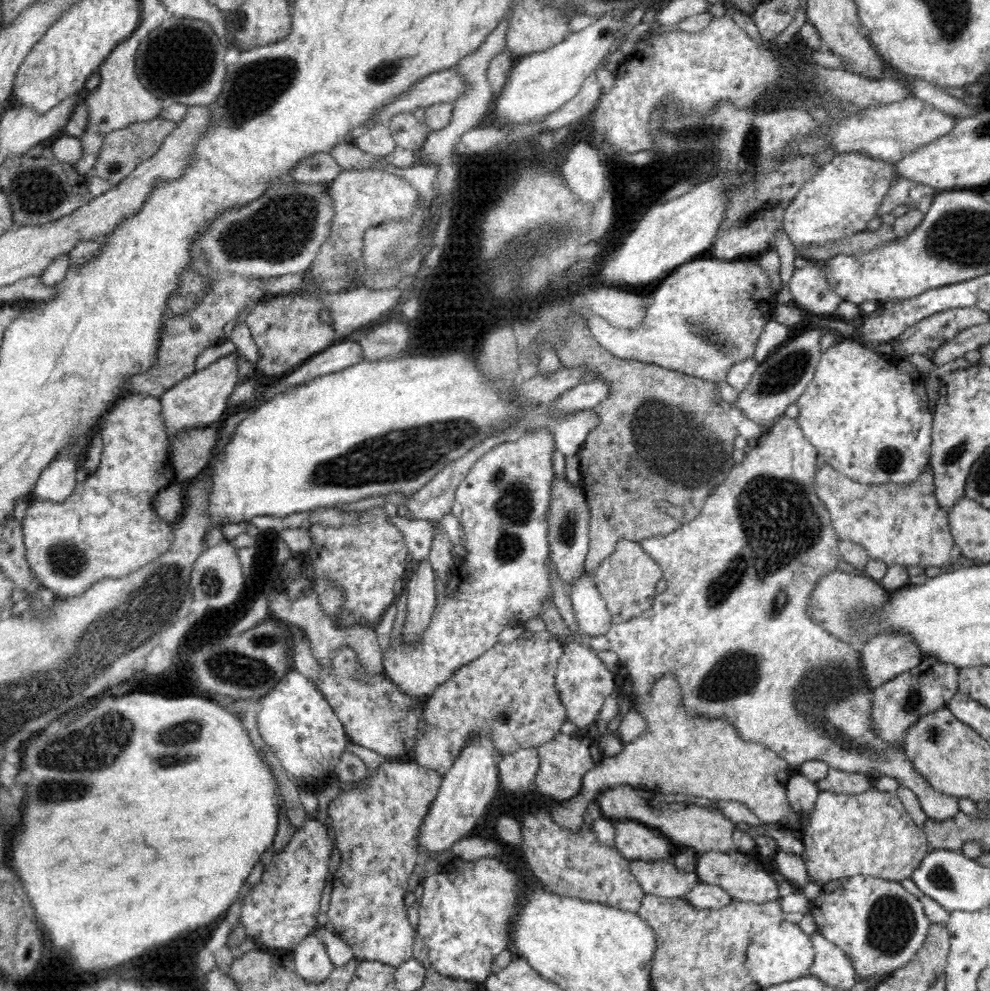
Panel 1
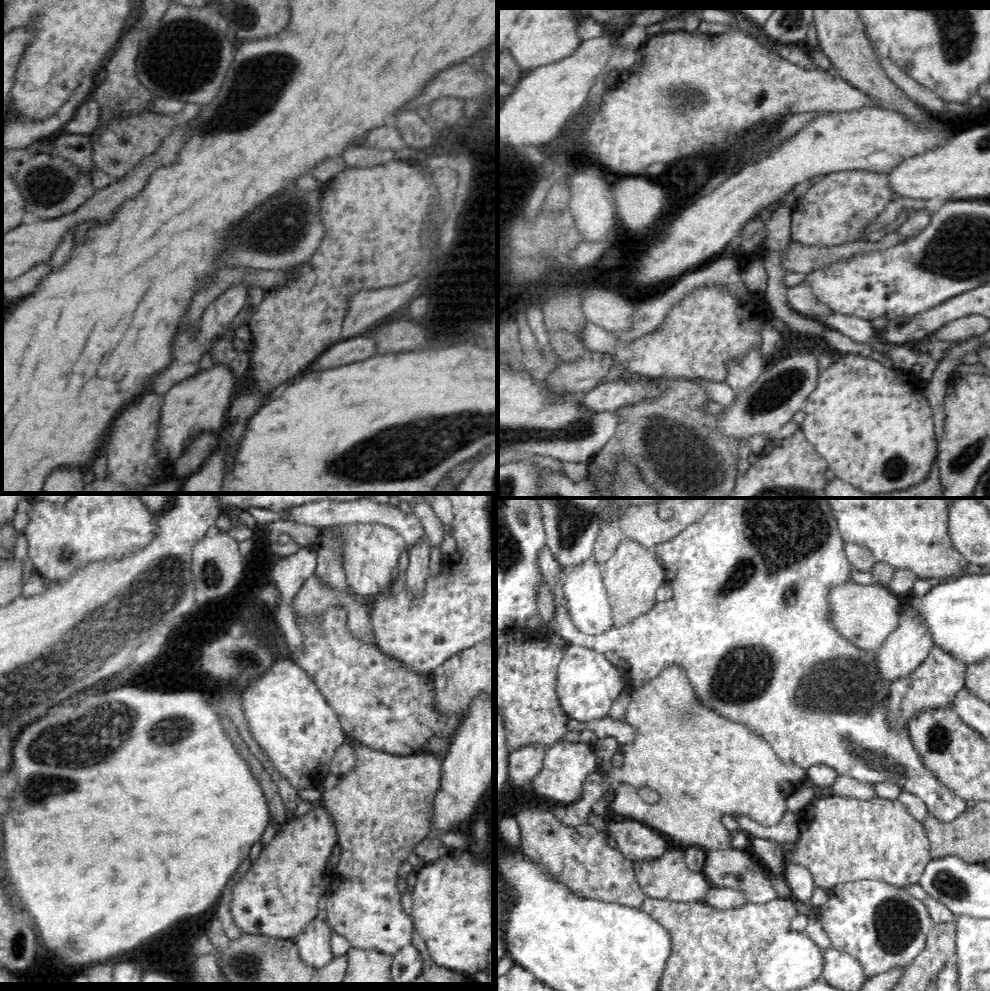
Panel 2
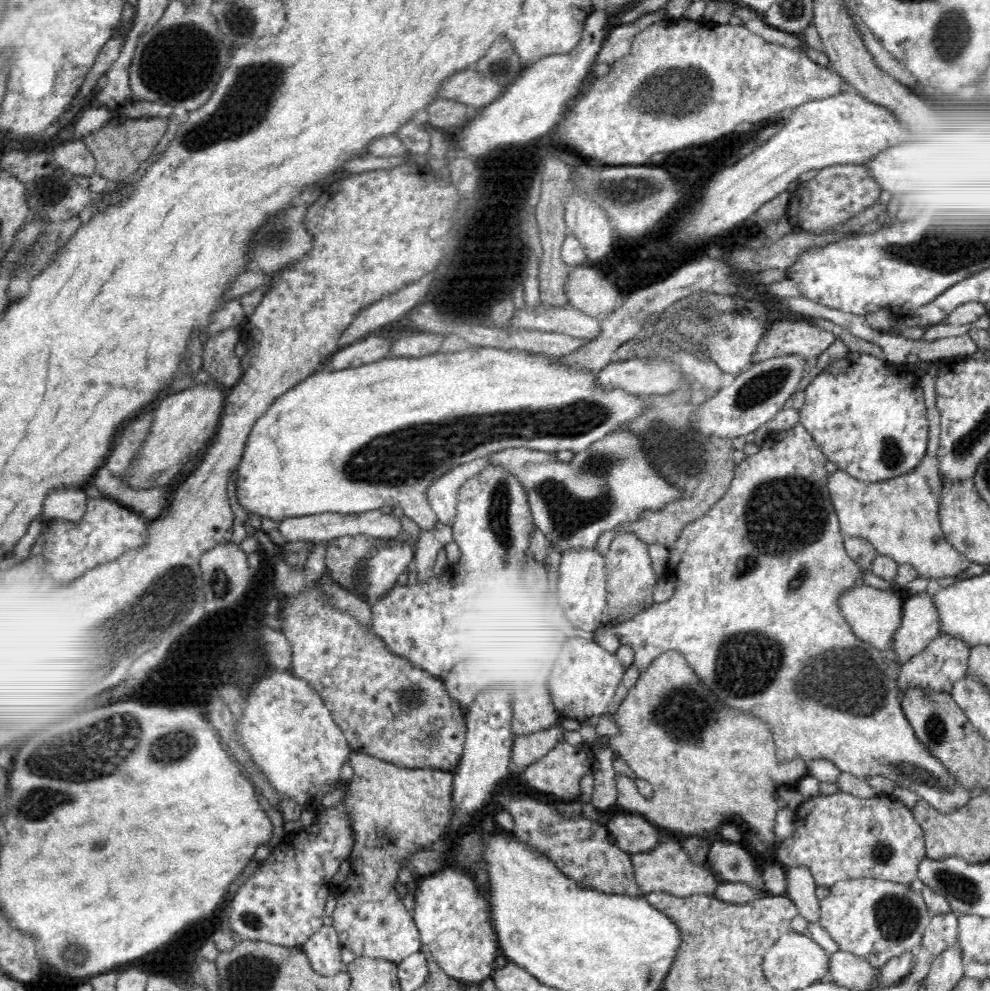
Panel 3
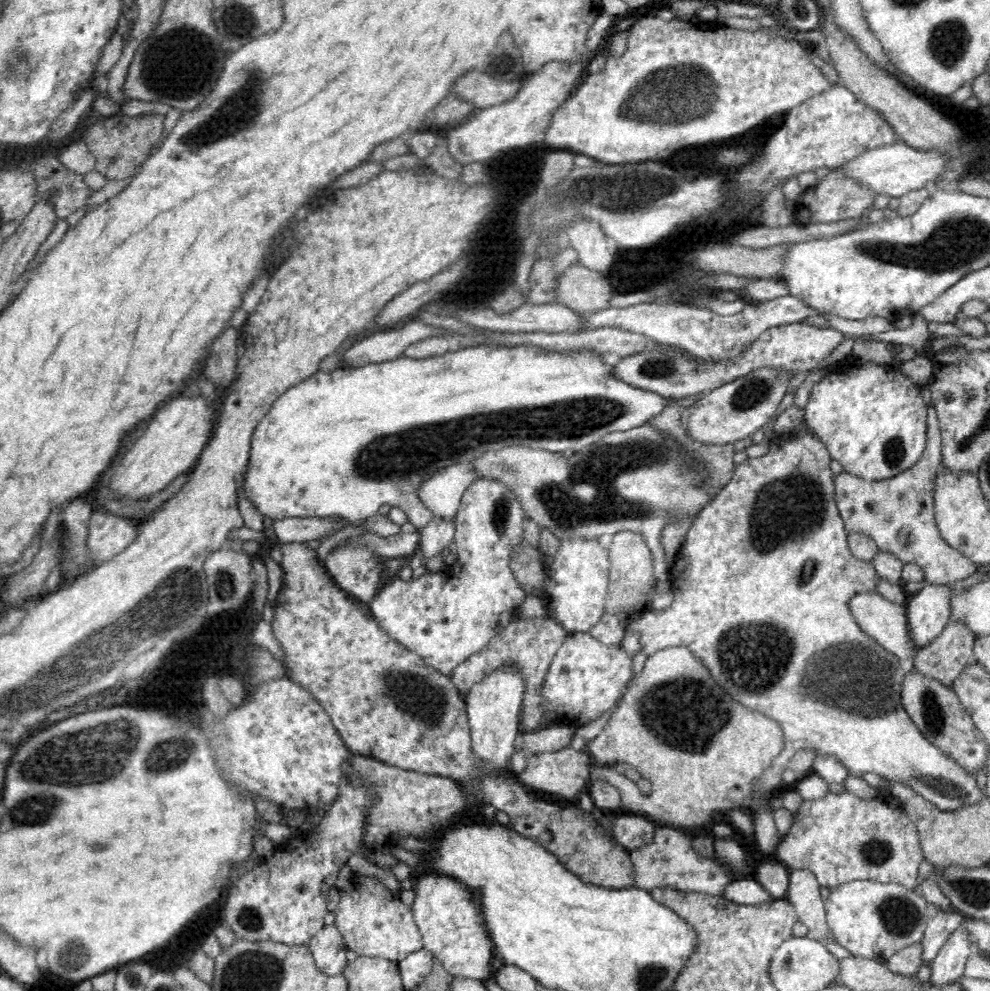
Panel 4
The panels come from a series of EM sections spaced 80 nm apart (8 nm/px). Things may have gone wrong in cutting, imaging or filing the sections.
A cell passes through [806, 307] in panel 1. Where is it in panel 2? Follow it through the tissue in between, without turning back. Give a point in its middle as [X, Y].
[801, 299]

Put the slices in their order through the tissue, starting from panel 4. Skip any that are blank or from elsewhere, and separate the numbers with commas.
4, 3, 2, 1

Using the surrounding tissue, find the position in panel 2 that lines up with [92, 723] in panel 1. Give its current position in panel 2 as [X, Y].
[87, 714]

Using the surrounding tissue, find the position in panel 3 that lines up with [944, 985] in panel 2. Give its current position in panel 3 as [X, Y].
[941, 981]

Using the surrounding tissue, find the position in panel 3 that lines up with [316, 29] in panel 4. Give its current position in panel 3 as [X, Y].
[316, 29]

